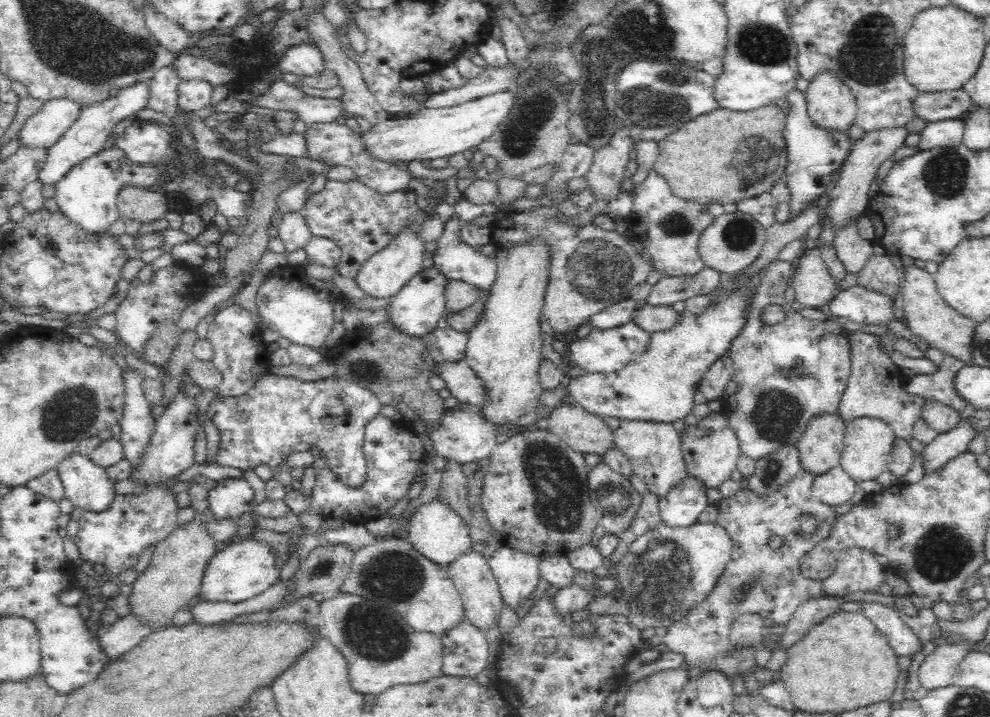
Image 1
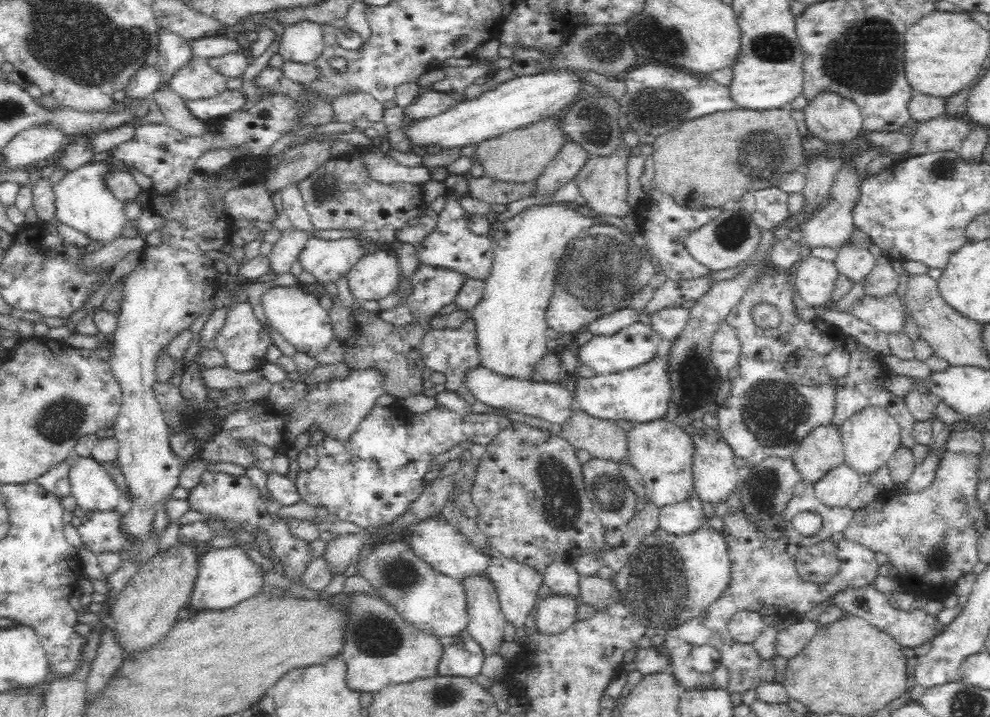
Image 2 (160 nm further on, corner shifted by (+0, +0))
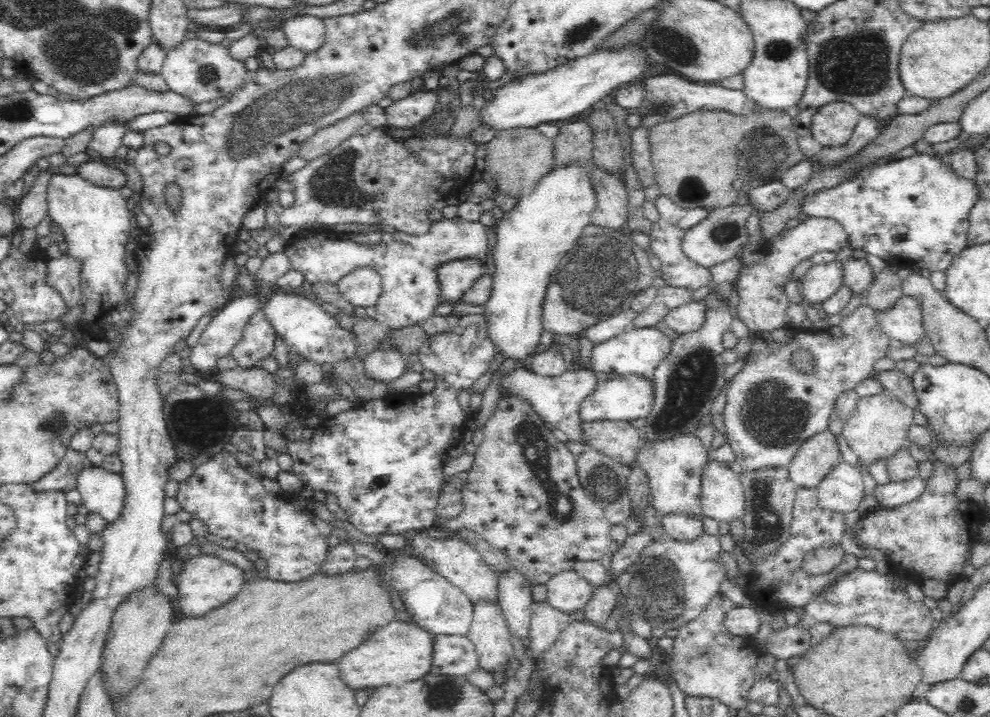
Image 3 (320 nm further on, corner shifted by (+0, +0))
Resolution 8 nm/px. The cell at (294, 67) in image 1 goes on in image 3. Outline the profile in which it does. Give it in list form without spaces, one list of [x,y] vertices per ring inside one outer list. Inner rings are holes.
[[[310,15],[288,20],[281,29],[285,32],[287,46],[306,54],[322,48],[328,34],[323,20]]]

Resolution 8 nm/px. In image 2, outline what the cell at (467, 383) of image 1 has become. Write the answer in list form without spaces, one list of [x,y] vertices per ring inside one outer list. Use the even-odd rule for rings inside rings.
[[[480,366],[470,368],[469,371],[465,372],[462,387],[468,390],[478,402],[484,402],[486,406],[506,408],[506,410],[542,418],[542,420],[560,426],[568,420],[568,416],[572,412],[572,404],[575,403],[570,388],[561,383],[546,382],[539,379],[522,382],[521,380],[495,375],[491,370]]]

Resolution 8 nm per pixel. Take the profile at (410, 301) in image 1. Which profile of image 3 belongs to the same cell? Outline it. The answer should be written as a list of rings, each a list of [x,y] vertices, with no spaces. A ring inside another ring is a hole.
[[[454,260],[441,264],[435,271],[439,286],[438,300],[442,304],[456,302],[477,278],[486,274],[478,260]]]

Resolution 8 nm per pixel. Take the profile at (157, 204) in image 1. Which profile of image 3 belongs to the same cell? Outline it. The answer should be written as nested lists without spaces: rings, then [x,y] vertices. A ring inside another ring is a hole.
[[[89,159],[77,168],[77,174],[98,186],[120,190],[126,186],[126,174],[103,159]]]

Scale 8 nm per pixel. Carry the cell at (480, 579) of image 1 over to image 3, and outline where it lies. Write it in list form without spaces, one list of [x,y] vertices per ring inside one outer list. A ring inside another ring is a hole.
[[[496,600],[473,602],[473,619],[467,635],[476,647],[479,665],[484,670],[506,666],[513,654],[510,643],[512,636]]]

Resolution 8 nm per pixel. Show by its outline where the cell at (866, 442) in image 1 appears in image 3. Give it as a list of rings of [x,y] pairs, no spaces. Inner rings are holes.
[[[889,393],[864,396],[858,400],[858,404],[852,415],[846,420],[842,430],[842,436],[846,439],[852,452],[858,459],[868,464],[875,461],[886,460],[893,456],[899,449],[907,448],[907,435],[913,424],[914,411],[910,411],[899,400]]]

